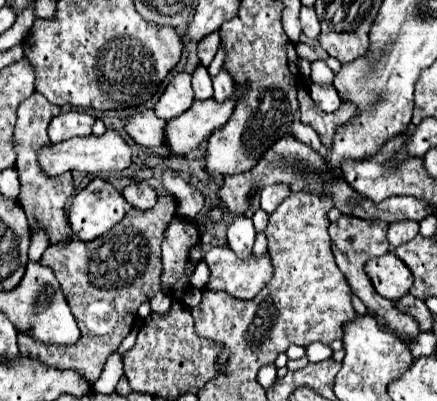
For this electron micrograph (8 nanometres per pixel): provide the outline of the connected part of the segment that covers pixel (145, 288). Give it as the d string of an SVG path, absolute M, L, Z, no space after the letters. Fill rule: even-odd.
M162 194L158 196L158 202L154 208L142 212L142 210L128 210L124 220L120 224L116 224L112 230L108 230L106 234L102 234L100 238L92 240L92 242L82 242L82 240L72 240L68 244L54 244L50 248L46 248L46 252L42 254L40 264L48 266L56 280L62 286L64 298L78 322L80 328L80 340L76 344L44 344L38 342L34 338L28 338L24 332L18 332L18 346L20 346L20 354L22 356L30 356L30 358L40 358L44 364L50 364L52 368L58 370L76 370L80 372L84 378L88 380L98 380L106 358L120 346L120 342L126 338L126 334L132 330L132 320L136 320L136 310L144 300L150 300L154 294L160 292L160 276L162 276L162 262L160 262L160 244L164 238L164 232L168 228L168 224L172 222L172 218L176 216L176 200L170 194Z

